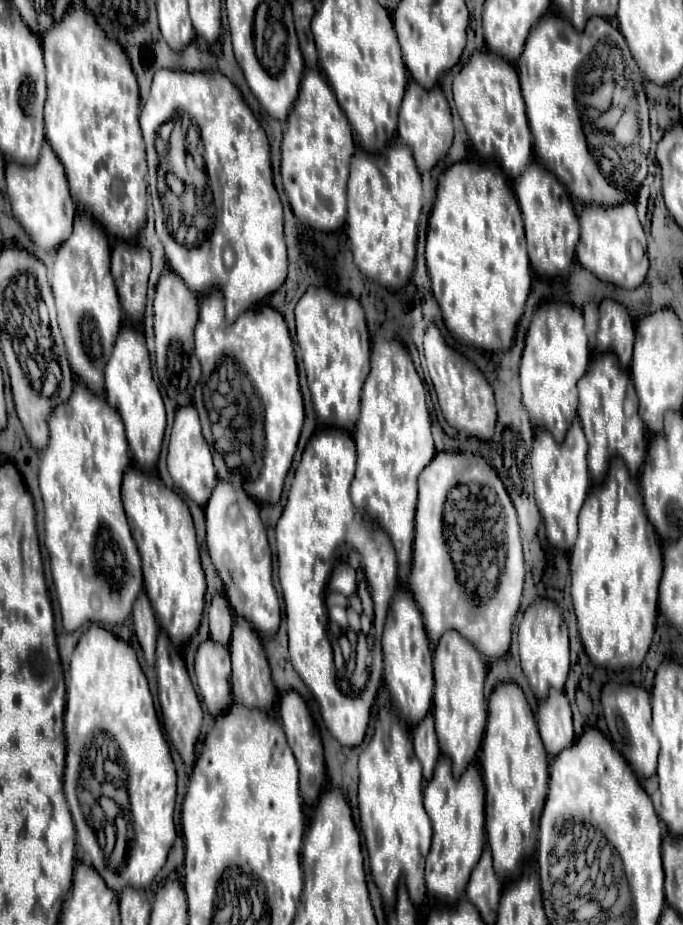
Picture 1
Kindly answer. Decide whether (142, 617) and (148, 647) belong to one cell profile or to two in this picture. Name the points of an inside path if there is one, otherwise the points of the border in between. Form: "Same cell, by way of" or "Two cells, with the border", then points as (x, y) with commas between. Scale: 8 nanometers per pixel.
Same cell, by way of (149, 630)

